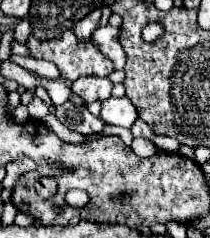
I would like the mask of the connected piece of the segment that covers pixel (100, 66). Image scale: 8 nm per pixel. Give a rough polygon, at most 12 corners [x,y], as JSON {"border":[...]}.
{"border":[[73,30],[27,46],[33,58],[57,64],[71,82],[109,76],[109,62],[91,40]]}

